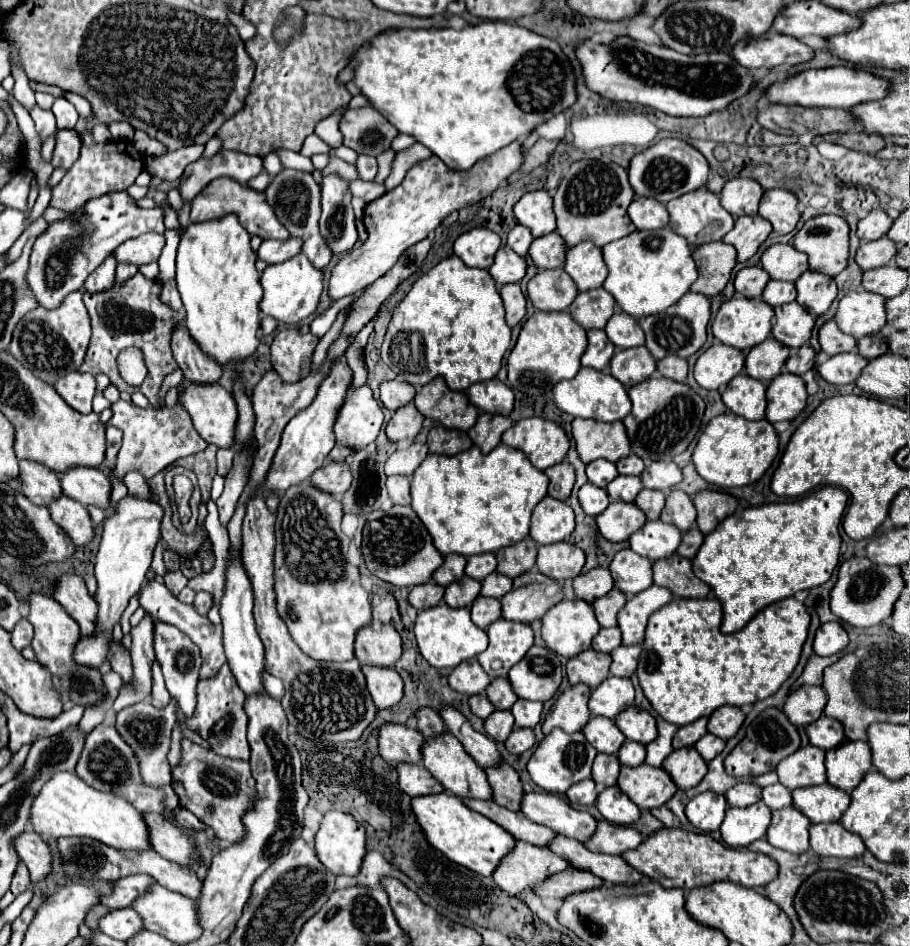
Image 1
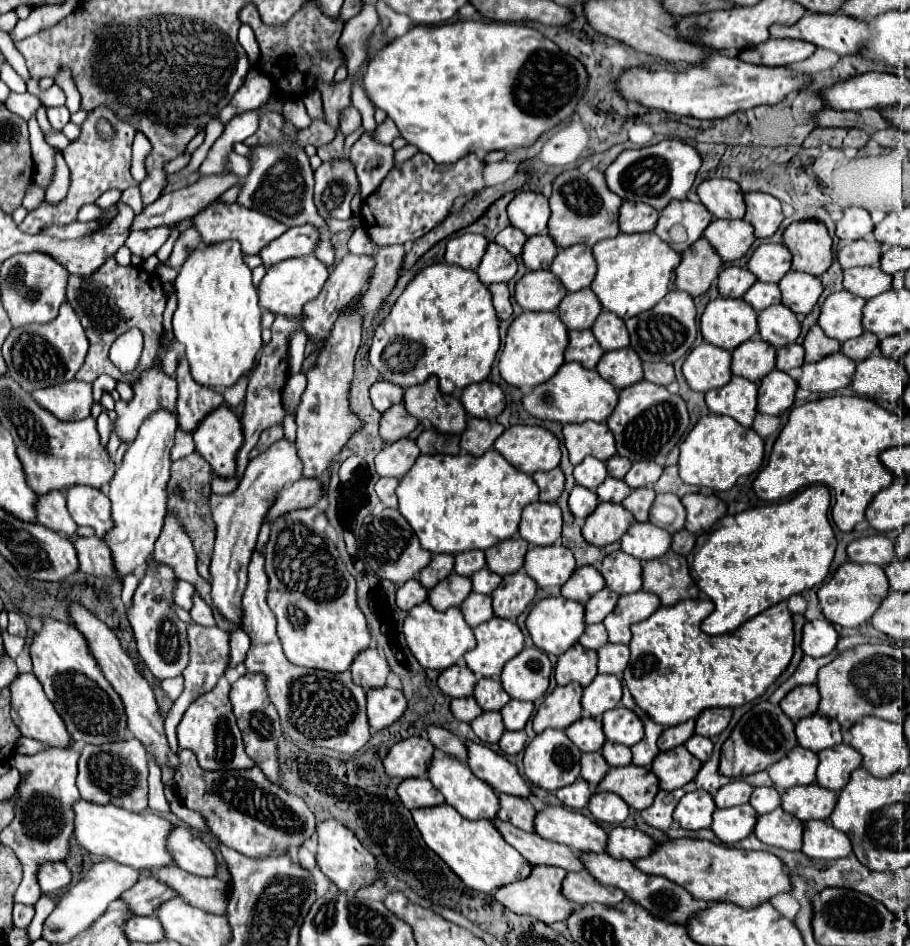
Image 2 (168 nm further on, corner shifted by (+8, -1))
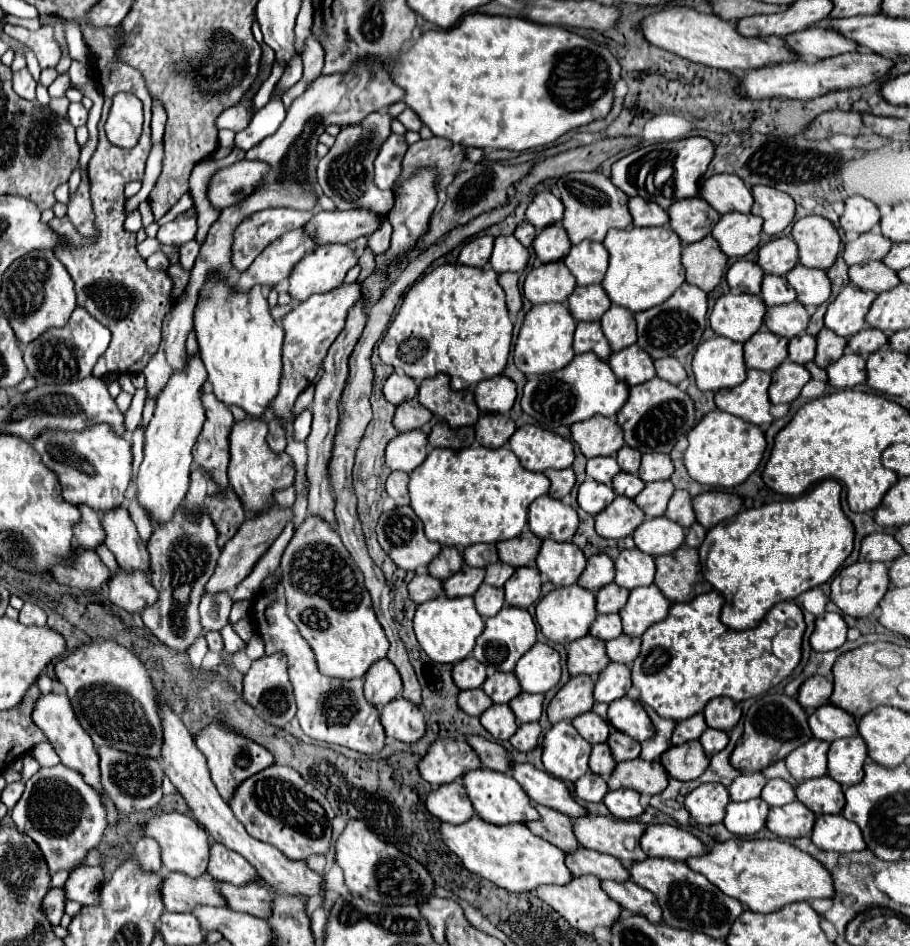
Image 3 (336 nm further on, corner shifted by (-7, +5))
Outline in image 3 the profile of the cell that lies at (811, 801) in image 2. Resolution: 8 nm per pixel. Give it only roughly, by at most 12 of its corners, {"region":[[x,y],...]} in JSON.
{"region":[[829,775],[795,793],[815,815],[841,813],[843,787]]}

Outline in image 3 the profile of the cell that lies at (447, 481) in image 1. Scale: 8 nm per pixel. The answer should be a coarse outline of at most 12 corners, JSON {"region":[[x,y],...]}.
{"region":[[433,449],[409,475],[429,541],[511,539],[549,491],[507,449]]}

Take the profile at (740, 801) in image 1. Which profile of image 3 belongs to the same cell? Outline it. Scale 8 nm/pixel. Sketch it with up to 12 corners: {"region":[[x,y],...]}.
{"region":[[743,773],[731,787],[731,801],[761,795],[767,779],[761,773]]}

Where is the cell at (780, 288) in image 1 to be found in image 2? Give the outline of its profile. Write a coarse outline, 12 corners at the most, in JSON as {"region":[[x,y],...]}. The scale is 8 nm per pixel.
{"region":[[756,281],[744,301],[756,311],[780,303],[780,289],[774,283]]}

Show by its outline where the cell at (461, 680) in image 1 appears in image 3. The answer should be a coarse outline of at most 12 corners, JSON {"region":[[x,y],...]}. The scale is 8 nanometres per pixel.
{"region":[[467,657],[453,667],[459,689],[481,687],[483,663]]}

